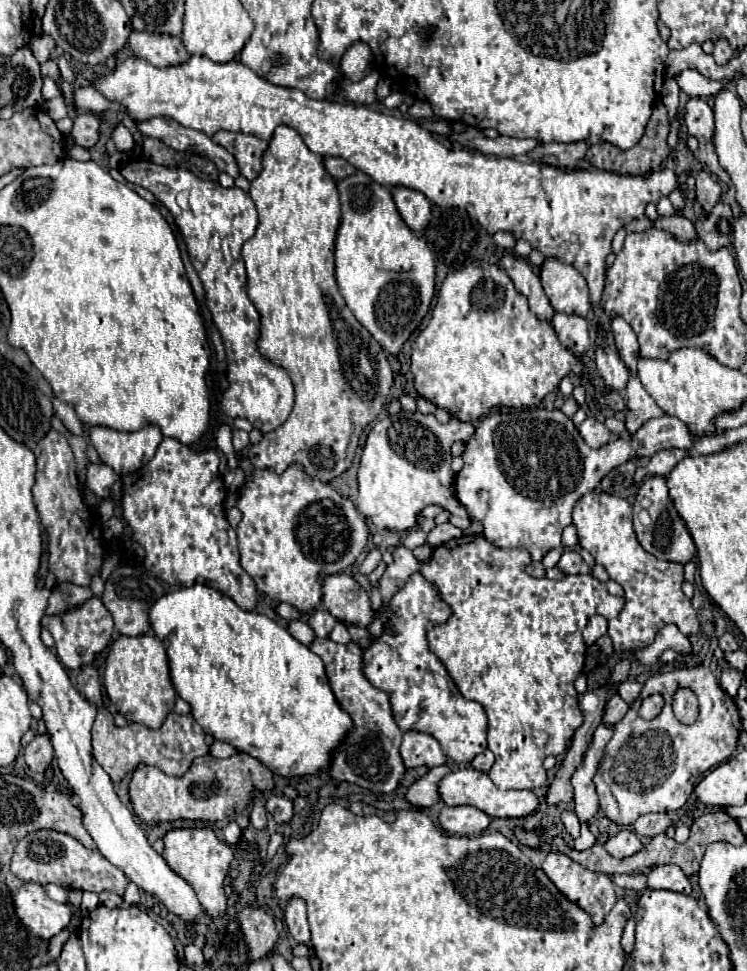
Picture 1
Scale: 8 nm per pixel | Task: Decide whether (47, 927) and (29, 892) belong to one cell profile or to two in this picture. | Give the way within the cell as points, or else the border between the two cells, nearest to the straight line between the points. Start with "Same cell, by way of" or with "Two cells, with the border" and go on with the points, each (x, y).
Same cell, by way of (46, 916), (34, 909)

